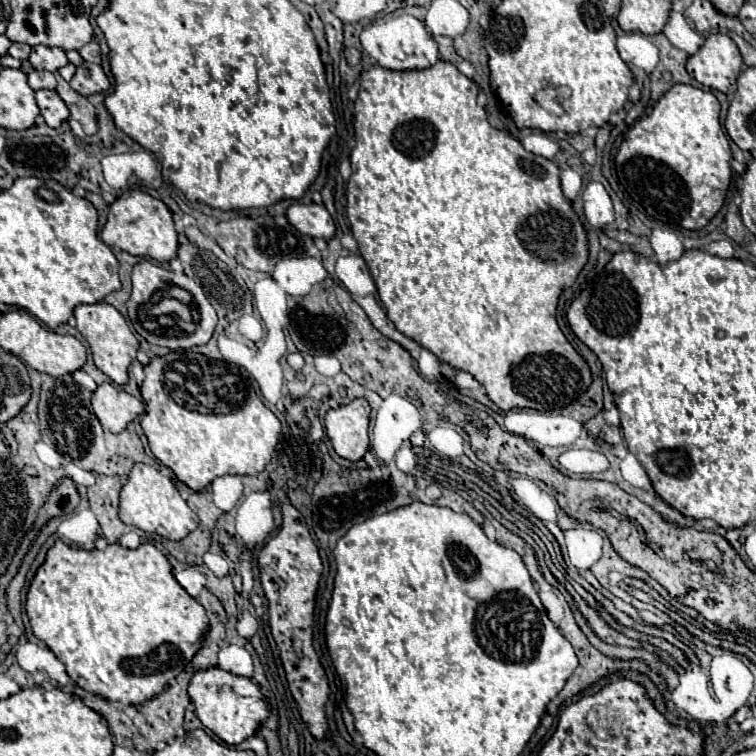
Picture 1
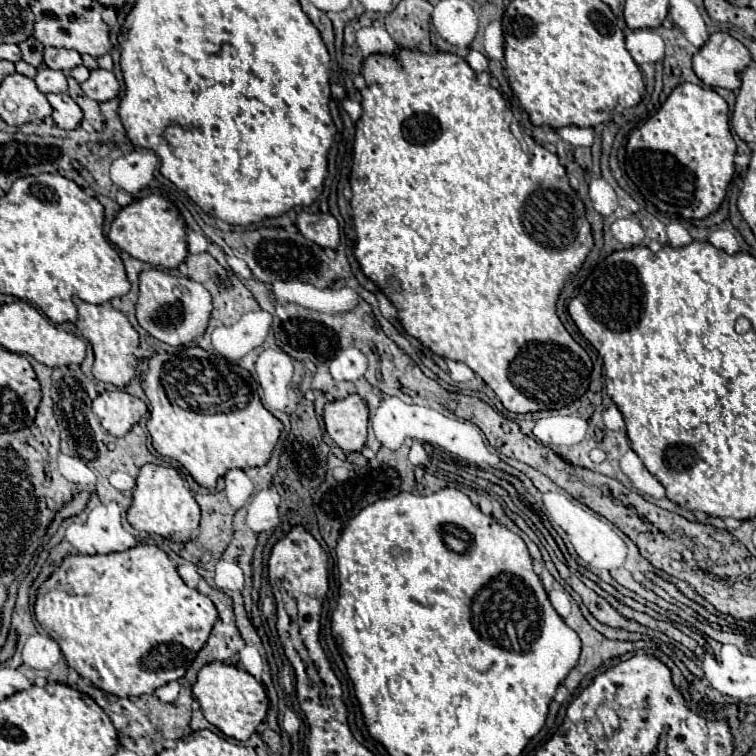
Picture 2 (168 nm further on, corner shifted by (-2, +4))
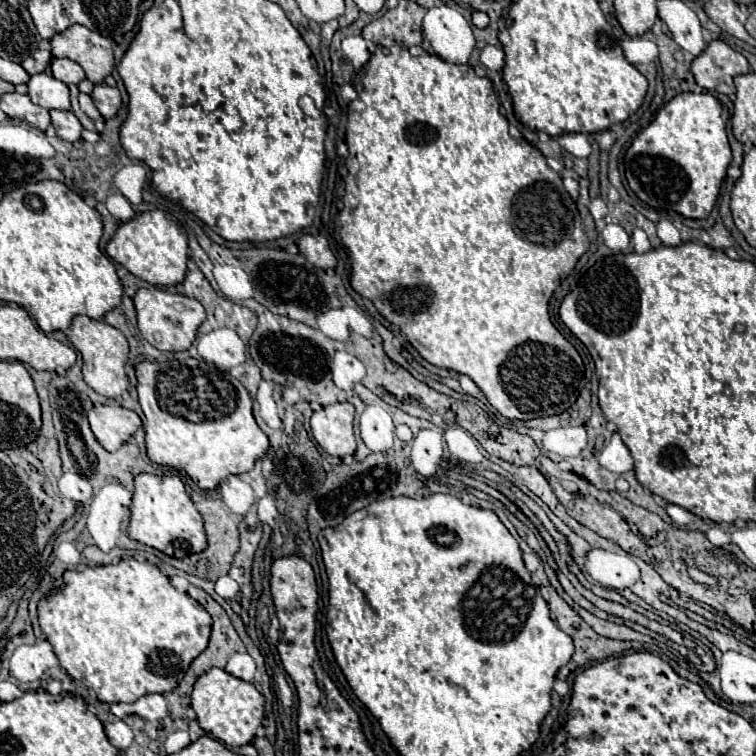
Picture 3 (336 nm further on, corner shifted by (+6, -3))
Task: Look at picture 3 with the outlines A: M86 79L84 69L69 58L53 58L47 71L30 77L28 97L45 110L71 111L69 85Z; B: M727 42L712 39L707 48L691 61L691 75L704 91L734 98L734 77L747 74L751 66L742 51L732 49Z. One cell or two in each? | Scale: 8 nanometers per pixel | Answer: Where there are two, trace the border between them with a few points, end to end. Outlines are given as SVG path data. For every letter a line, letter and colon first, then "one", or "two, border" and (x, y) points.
A: two, border (47, 70), (57, 79), (69, 84)
B: one

